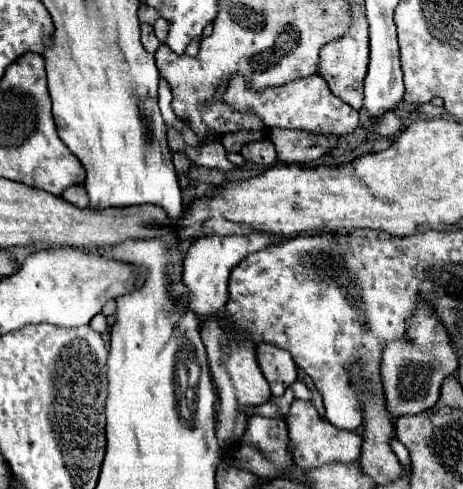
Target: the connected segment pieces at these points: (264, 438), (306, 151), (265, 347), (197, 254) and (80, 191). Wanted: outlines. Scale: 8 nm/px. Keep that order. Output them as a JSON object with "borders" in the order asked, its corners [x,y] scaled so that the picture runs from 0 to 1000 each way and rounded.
{"borders":[[[[544,849],[536,857],[536,877],[523,894],[523,906],[540,906],[575,926],[600,955],[609,955],[618,939],[618,906],[622,906],[622,869],[613,857],[579,857],[562,849]]],[[[587,264],[583,284],[596,297],[600,329],[613,337],[657,337],[695,321],[708,305],[726,297],[726,280],[670,276],[661,268],[626,264]]],[[[557,701],[553,730],[557,730],[562,755],[566,755],[575,779],[583,783],[587,812],[613,808],[622,787],[644,775],[639,742],[631,738],[622,718],[592,710],[583,701]]],[[[540,472],[531,481],[449,481],[449,485],[432,485],[415,497],[415,505],[406,509],[402,526],[397,526],[397,579],[410,591],[410,632],[419,640],[428,640],[428,652],[458,644],[471,644],[471,636],[484,632],[488,616],[492,616],[492,566],[501,558],[501,550],[536,521],[562,509],[583,505],[587,497],[609,497],[613,485],[609,481],[592,481],[592,476],[575,476],[575,472]]],[[[151,382],[134,395],[134,403],[147,411],[147,415],[160,415],[164,423],[181,423],[181,415],[190,415],[190,399],[186,399],[186,387],[181,382]]]]}

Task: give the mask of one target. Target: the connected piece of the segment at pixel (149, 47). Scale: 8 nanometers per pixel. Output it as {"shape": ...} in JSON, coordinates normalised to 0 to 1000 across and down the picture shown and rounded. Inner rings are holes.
{"shape":[[[307,47],[307,51],[302,51],[302,63],[307,63],[307,92],[311,92],[311,100],[315,100],[315,104],[324,104],[324,108],[333,108],[333,104],[341,100],[346,84],[337,80],[337,72],[333,72],[328,55],[324,55],[324,51],[315,51],[315,47]]]}

